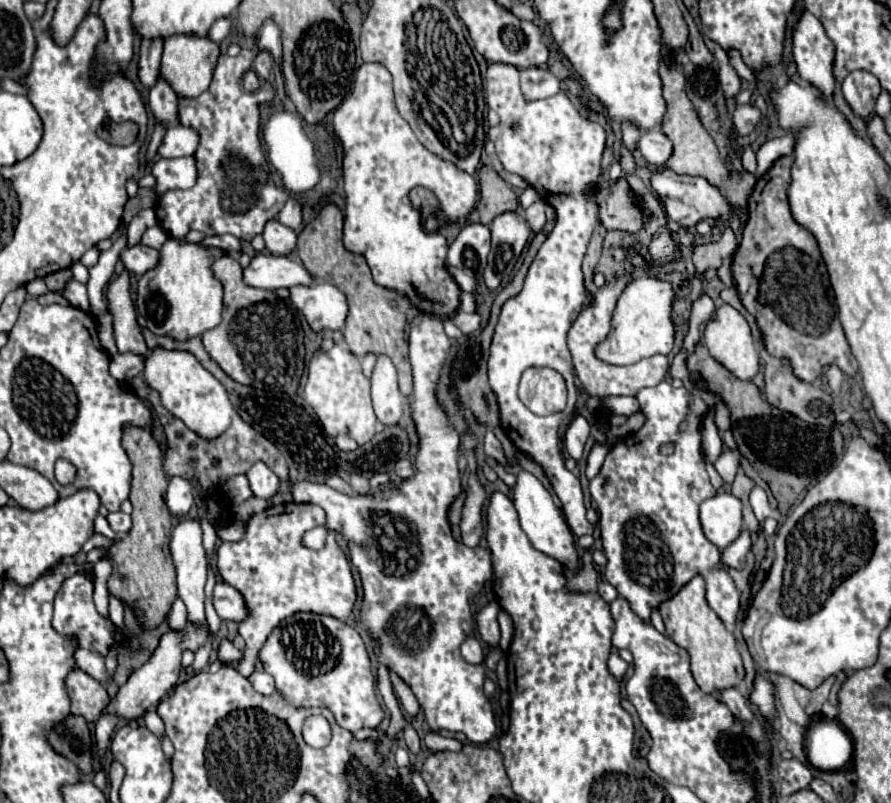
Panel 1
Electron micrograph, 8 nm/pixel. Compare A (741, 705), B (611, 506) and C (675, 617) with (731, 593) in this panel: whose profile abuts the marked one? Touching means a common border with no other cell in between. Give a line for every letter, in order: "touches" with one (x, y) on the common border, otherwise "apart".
A: apart
B: touches (711, 569)
C: touches (713, 609)

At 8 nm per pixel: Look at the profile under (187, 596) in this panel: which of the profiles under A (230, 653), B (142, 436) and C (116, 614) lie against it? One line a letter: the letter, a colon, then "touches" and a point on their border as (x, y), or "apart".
A: apart
B: touches (174, 565)
C: apart

